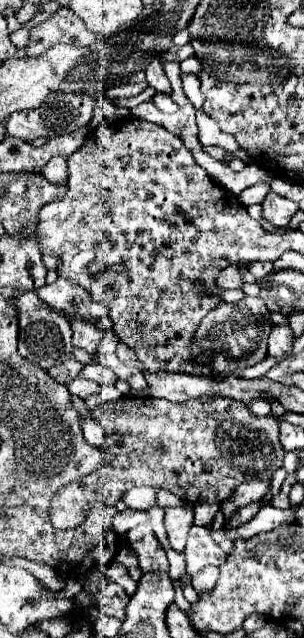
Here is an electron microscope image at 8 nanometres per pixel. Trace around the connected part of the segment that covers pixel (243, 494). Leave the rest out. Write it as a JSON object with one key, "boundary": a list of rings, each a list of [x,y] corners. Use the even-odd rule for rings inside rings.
{"boundary":[[[261,480],[261,482],[245,482],[235,490],[235,498],[231,498],[237,506],[247,506],[251,502],[257,502],[269,488],[269,480]]]}

